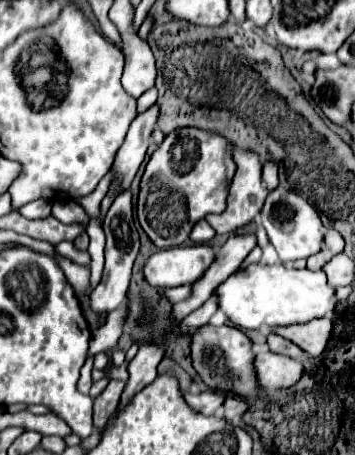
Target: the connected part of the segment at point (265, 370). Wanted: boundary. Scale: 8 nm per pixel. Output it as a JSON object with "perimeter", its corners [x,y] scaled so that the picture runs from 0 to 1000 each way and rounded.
{"perimeter":[[[724,774],[718,778],[718,822],[724,840],[752,853],[820,853],[854,822],[854,791],[825,791],[814,782],[769,778],[769,774]]]}

